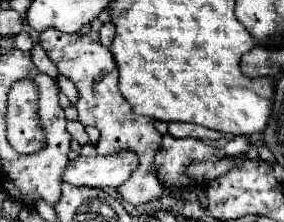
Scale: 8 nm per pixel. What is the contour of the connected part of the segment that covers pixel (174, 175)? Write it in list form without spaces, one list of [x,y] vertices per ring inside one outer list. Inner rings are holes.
[[[166,134],[160,150],[156,152],[154,164],[160,182],[168,188],[194,186],[194,182],[186,176],[186,166],[192,160],[218,160],[228,152],[228,148],[212,148],[196,138],[174,138]]]

